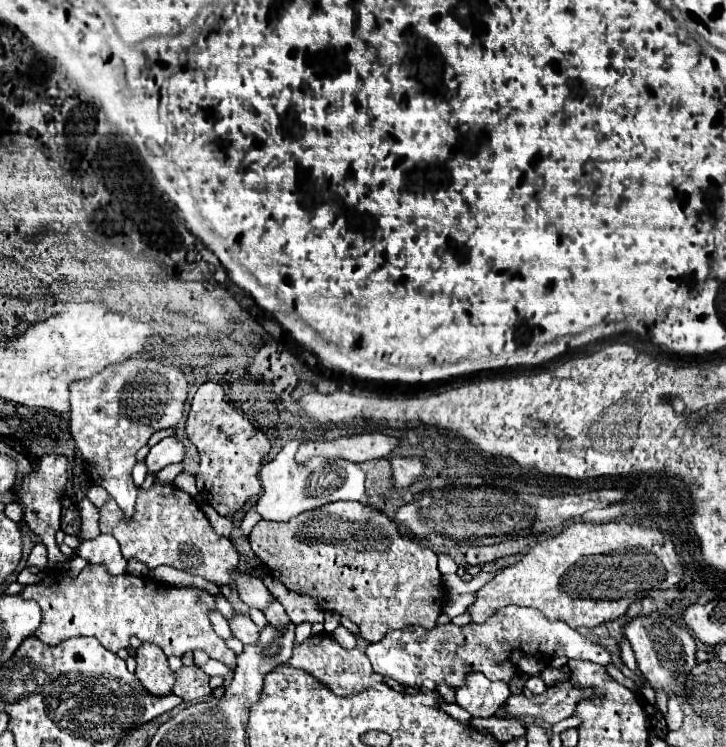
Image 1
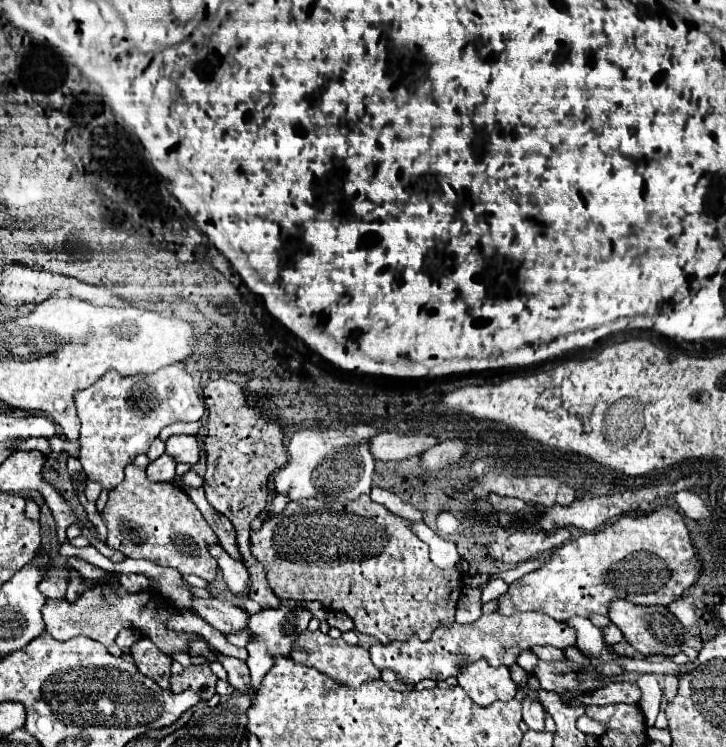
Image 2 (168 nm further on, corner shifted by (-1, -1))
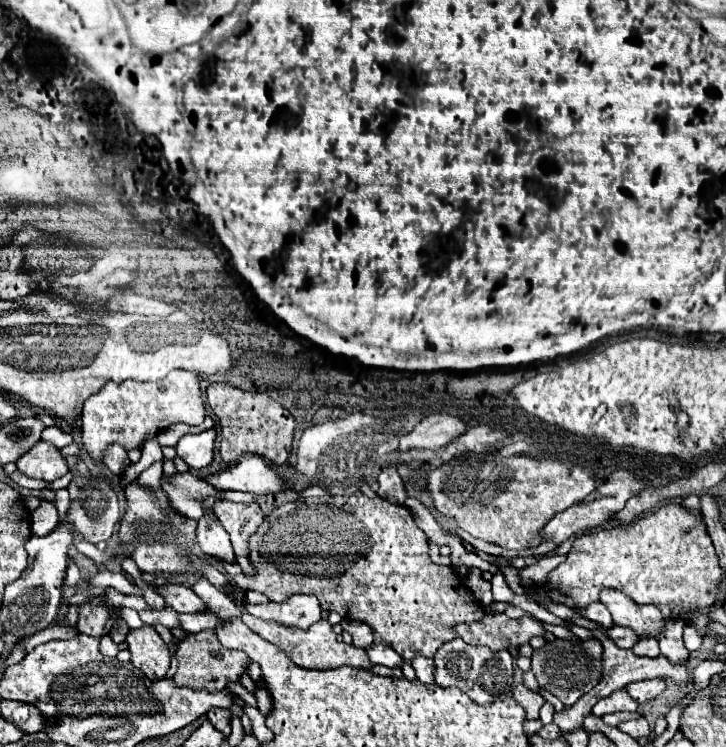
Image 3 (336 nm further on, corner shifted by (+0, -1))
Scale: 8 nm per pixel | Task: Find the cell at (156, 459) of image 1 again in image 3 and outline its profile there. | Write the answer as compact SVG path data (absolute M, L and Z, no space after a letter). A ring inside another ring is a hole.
M208 429L198 435L184 435L176 443L178 457L182 457L192 469L202 469L212 461L216 431Z

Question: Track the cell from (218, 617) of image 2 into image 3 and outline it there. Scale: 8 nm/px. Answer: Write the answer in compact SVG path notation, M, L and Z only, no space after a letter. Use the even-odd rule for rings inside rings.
M164 583L160 587L160 595L166 599L166 603L170 607L174 607L178 613L206 613L208 605L188 587L182 585L172 585L172 583Z

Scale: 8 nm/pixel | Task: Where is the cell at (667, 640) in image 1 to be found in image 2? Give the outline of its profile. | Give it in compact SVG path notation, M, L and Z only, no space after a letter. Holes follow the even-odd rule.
M611 601L607 617L611 623L615 623L625 639L643 655L677 655L681 653L681 643L685 637L683 625L677 621L677 617L663 605L635 605L629 601Z

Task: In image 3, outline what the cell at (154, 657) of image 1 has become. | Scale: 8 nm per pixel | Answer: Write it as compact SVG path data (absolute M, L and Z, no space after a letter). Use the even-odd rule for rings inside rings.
M144 625L142 629L132 629L126 637L132 663L152 681L164 679L172 661L172 653L160 639L154 627Z

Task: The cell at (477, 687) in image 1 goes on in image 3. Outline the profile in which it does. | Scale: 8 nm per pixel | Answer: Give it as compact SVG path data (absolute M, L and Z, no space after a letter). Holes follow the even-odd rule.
M456 637L456 639L444 643L436 651L434 663L436 663L436 683L440 687L458 687L478 705L486 705L496 699L504 699L508 695L512 695L514 659L508 651L490 653L490 649L486 649L486 647L472 647Z

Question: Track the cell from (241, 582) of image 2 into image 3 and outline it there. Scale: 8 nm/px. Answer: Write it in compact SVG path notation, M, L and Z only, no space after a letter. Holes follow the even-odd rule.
M204 515L198 521L198 543L204 553L210 553L216 559L222 559L226 563L236 563L234 549L230 543L230 537L226 529L220 525L220 521Z

